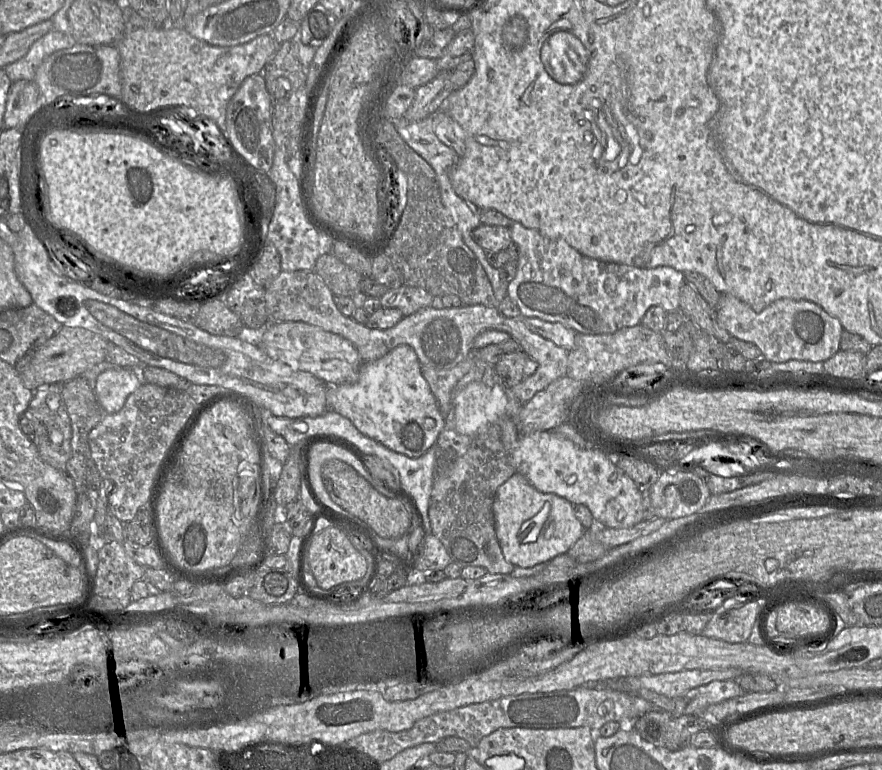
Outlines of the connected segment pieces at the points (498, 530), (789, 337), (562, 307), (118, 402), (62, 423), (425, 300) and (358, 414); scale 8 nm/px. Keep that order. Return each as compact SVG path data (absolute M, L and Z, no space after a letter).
M521 473L513 474L497 489L492 505L496 538L505 560L528 568L566 553L585 532L573 507L565 498L538 491Z
M721 294L717 319L731 337L753 343L770 362L789 360L824 362L840 350L841 322L808 300L778 299L760 313L732 294Z
M512 222L509 228L512 241L519 249L519 259L516 276L507 286L507 295L518 305L522 317L558 322L583 334L611 334L640 324L652 306L660 306L666 312L679 310L680 290L685 276L671 266L639 268L604 262L582 255L563 239L548 238L519 222Z
M113 367L98 375L94 382L94 393L105 414L115 414L141 384L138 370Z
M62 384L40 386L34 391L27 410L19 419L22 432L36 446L41 458L58 470L65 471L71 457L72 428L63 398Z
M401 285L389 289L380 297L380 302L382 308L397 308L406 317L431 307L433 298L432 294L422 288Z
M406 344L397 346L376 361L363 362L356 382L328 385L327 403L328 409L348 418L362 434L409 458L424 455L436 443L445 426L437 400L422 375L417 354Z

